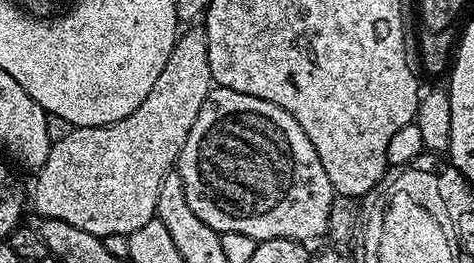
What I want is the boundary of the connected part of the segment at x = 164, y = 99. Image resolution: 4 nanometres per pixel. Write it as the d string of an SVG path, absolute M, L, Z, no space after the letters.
M195 24L184 29L176 37L173 52L169 52L169 64L165 64L161 76L157 76L157 84L153 84L153 92L149 92L149 96L145 96L145 100L141 100L139 107L133 112L129 112L129 116L125 116L125 120L117 120L113 124L105 124L104 126L77 126L72 128L69 136L65 136L65 140L57 140L51 143L51 151L45 160L45 164L34 175L36 212L43 218L65 220L65 224L73 224L73 228L85 228L85 232L93 232L101 239L114 234L132 234L134 230L141 228L141 224L149 224L149 220L155 217L157 192L161 188L161 180L166 174L172 173L173 167L178 163L181 148L189 136L189 128L193 128L193 120L197 120L197 112L201 112L201 104L205 104L205 96L209 96L212 88L207 32L202 25Z

